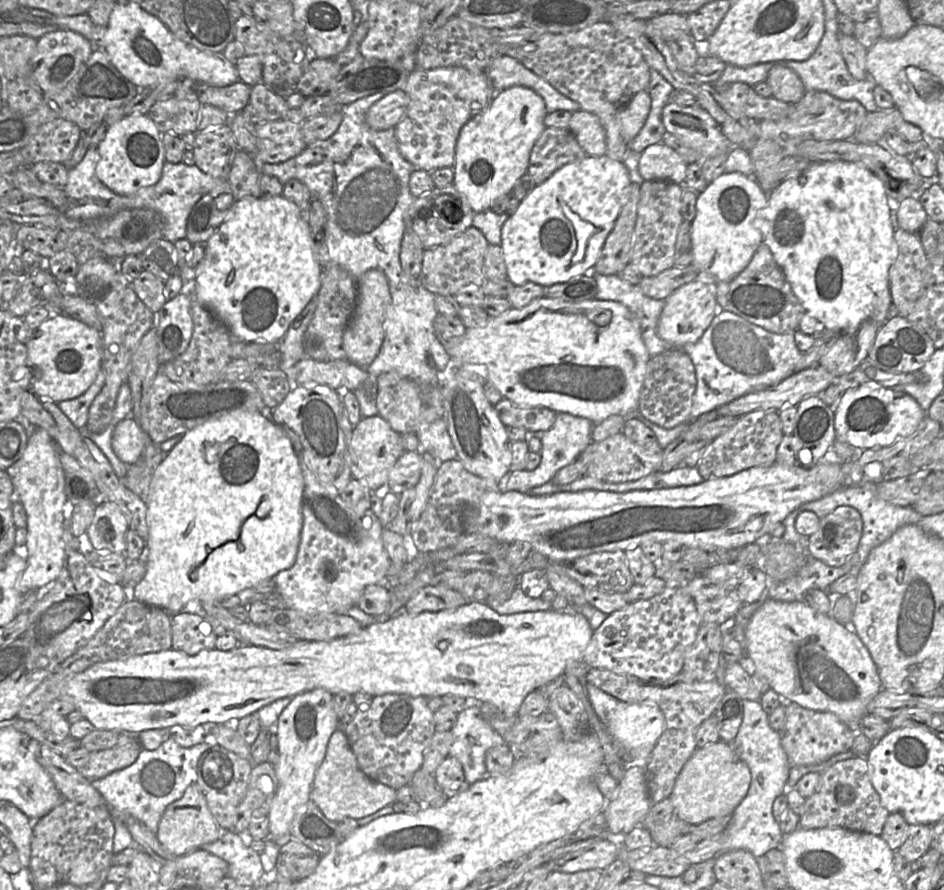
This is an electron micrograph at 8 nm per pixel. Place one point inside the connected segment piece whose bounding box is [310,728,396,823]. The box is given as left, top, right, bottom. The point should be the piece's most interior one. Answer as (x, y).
(340, 789)

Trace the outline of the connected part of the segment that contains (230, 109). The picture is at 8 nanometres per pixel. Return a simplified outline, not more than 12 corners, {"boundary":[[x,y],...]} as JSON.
{"boundary":[[237,81],[207,86],[198,97],[228,114],[248,103],[251,87]]}

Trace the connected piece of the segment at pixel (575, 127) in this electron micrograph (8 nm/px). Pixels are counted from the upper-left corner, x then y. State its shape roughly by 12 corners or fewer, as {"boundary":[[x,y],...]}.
{"boundary":[[572,112],[568,129],[587,155],[605,155],[595,114]]}

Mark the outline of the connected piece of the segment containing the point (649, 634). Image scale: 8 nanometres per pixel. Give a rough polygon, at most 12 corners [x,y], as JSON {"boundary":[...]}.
{"boundary":[[684,587],[607,615],[582,661],[644,680],[682,671],[701,625]]}

